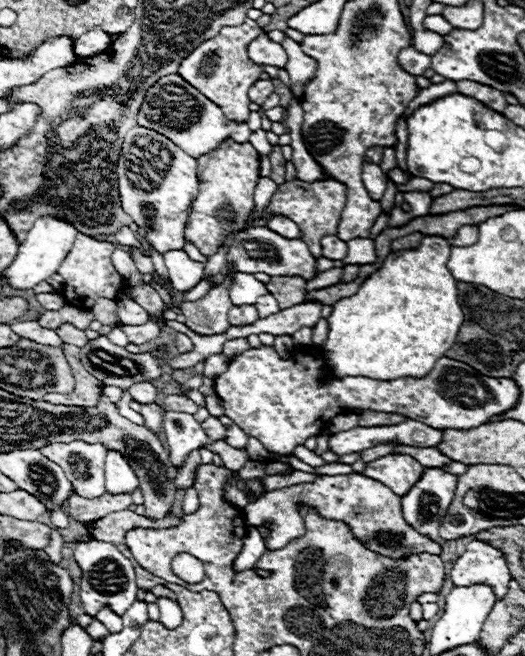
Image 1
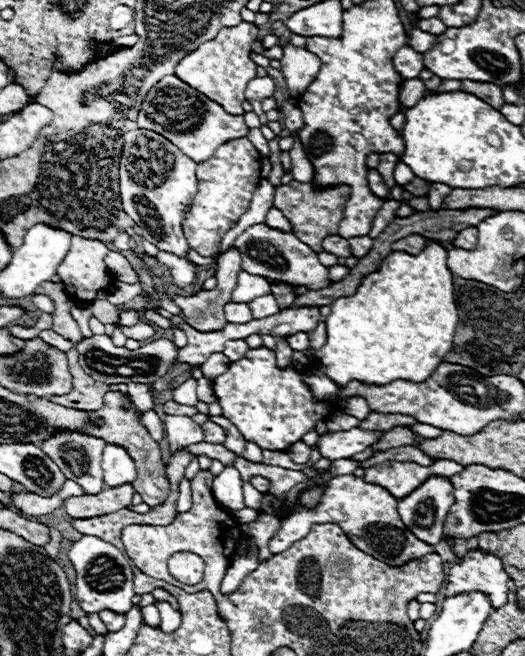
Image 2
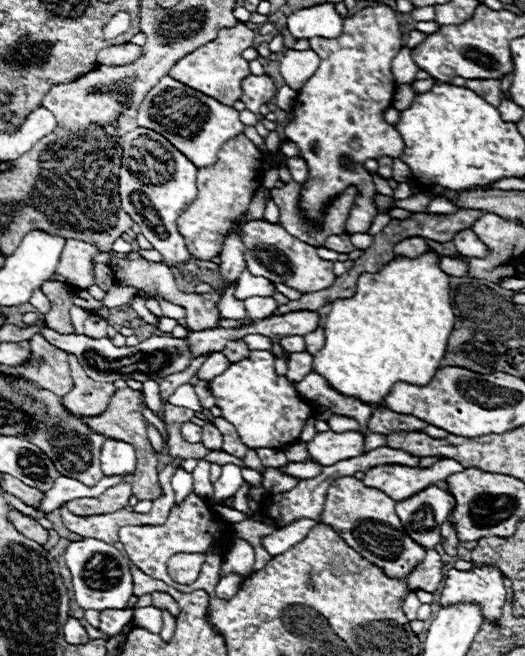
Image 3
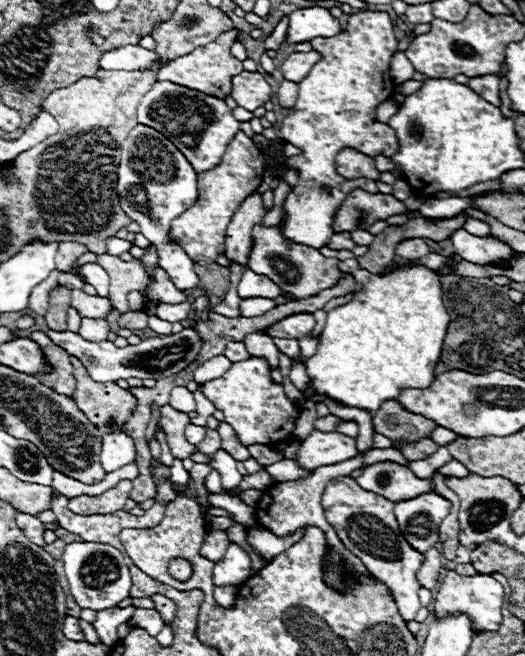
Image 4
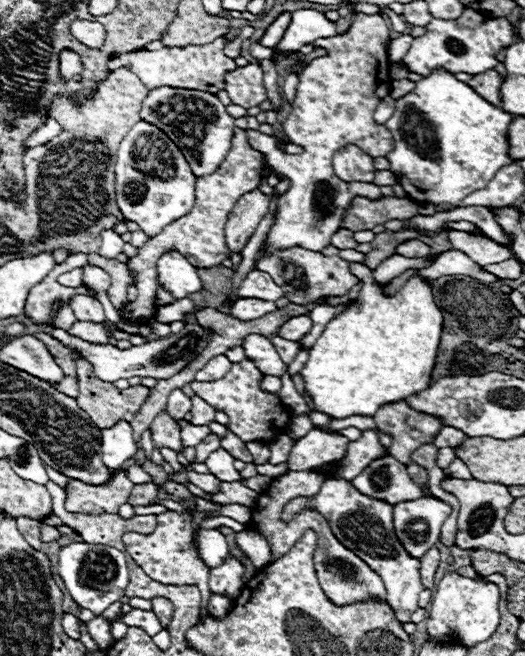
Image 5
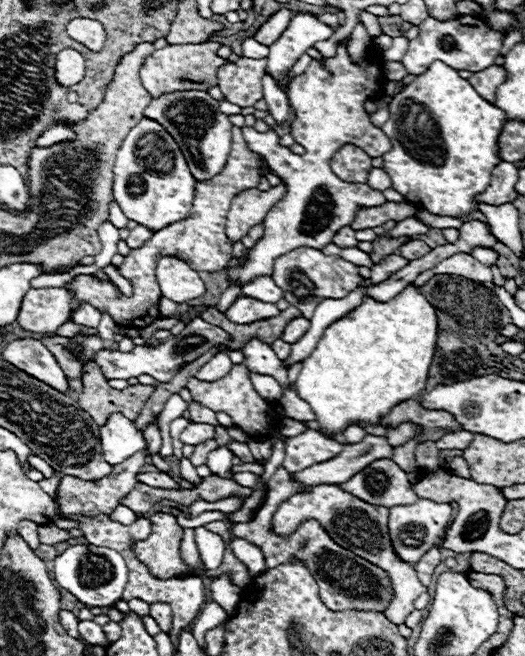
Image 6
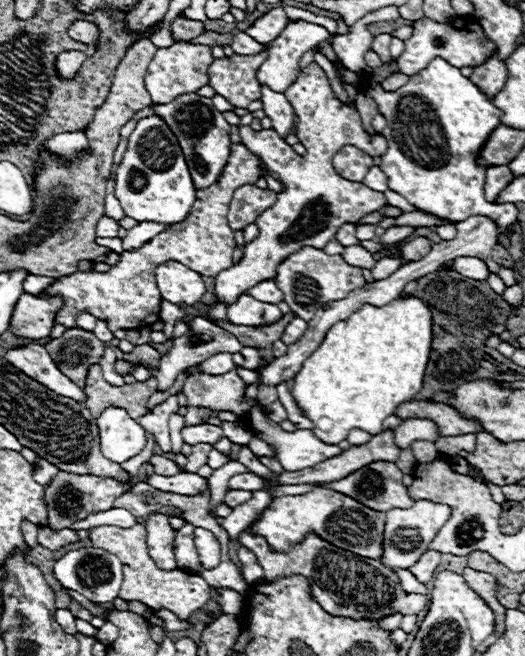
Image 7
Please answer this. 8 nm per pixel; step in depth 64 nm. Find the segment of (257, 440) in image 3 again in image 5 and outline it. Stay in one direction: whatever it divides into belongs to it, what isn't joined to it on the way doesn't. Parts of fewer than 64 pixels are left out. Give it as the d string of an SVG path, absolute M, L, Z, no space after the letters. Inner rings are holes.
M244 360L244 362L232 364L230 372L216 382L196 382L194 380L194 382L190 382L190 386L192 386L194 394L200 396L204 402L208 402L214 410L222 410L228 414L228 418L230 418L228 430L232 430L236 436L240 436L240 440L268 442L268 440L276 438L278 434L282 434L282 430L288 428L288 410L276 394L266 394L260 390L260 386L258 386L260 378L262 378L262 374L254 366L254 362Z

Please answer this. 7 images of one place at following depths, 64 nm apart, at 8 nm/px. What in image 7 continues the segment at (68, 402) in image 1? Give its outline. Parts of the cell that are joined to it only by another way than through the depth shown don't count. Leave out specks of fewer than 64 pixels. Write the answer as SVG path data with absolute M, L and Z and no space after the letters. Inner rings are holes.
M92 366L86 376L84 392L88 396L86 408L96 418L104 408L116 406L116 408L128 408L132 416L140 418L146 412L146 404L150 396L156 392L156 378L150 376L146 382L134 382L124 386L112 386L106 380L102 380L100 366Z

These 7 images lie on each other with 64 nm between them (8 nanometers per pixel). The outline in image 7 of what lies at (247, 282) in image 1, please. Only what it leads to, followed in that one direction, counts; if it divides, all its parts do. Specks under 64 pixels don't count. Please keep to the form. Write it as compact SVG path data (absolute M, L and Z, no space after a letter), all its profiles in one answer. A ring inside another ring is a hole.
M266 280L266 282L256 284L256 288L250 288L248 294L254 296L256 300L268 302L268 304L278 304L278 302L282 302L282 292L280 292L280 288L276 286L274 280Z

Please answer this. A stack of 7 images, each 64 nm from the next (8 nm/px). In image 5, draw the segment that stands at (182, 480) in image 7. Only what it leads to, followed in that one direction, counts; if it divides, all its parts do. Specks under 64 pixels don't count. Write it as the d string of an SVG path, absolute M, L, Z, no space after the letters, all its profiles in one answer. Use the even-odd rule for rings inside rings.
M132 466L130 470L128 470L128 476L130 476L130 480L134 482L134 484L146 484L146 482L154 482L154 478L150 476L150 474L146 474L140 466Z

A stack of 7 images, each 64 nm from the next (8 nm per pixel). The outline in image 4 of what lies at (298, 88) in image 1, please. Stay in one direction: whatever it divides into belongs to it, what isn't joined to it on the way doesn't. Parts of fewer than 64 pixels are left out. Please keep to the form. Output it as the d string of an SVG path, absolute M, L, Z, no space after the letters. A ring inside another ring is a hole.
M310 50L310 52L294 52L292 56L288 56L284 60L284 64L280 66L282 70L282 76L286 80L292 80L292 82L300 82L312 68L312 64L316 64L316 60L320 60L320 54L316 50Z

